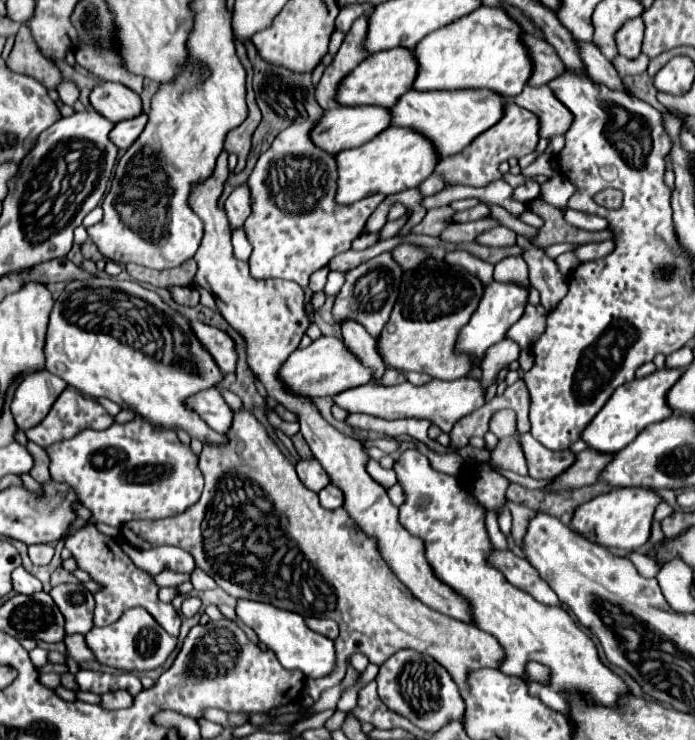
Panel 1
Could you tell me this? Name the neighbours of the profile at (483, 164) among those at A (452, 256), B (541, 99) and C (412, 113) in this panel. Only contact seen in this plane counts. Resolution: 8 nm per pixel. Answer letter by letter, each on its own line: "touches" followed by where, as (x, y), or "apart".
A: apart
B: touches (532, 112)
C: touches (478, 135)

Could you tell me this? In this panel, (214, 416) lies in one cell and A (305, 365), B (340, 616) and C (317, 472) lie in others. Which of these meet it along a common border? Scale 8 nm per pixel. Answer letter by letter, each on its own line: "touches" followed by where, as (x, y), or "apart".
A: apart
B: touches (230, 423)
C: apart

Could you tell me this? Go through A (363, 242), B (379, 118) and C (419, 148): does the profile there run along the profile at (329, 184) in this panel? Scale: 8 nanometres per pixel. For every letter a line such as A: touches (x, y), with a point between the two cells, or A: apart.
A: touches (354, 239)
B: touches (318, 145)
C: touches (337, 189)

